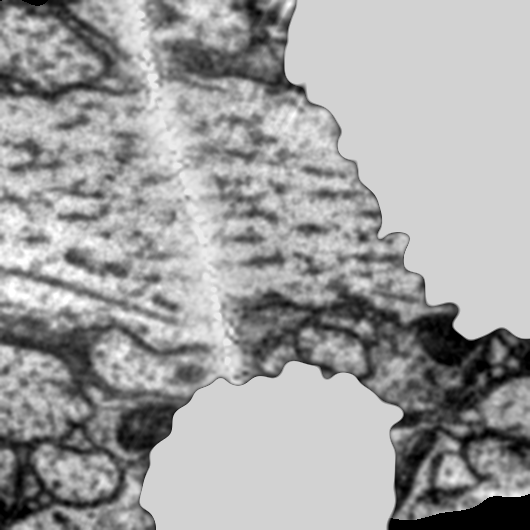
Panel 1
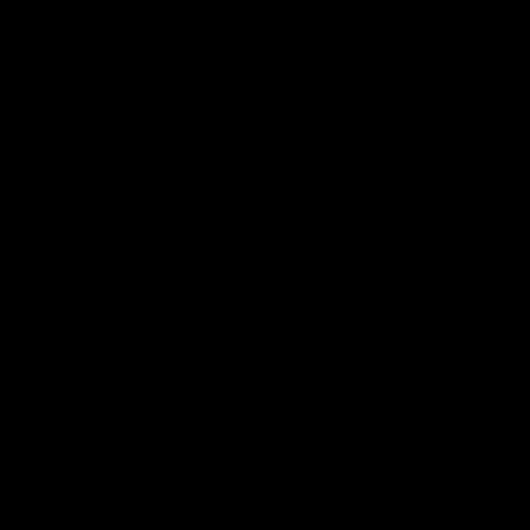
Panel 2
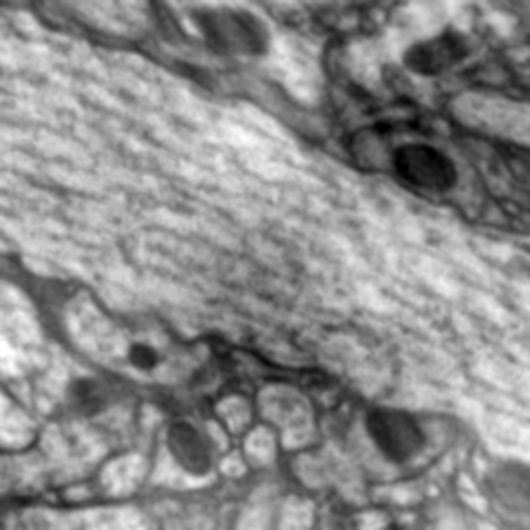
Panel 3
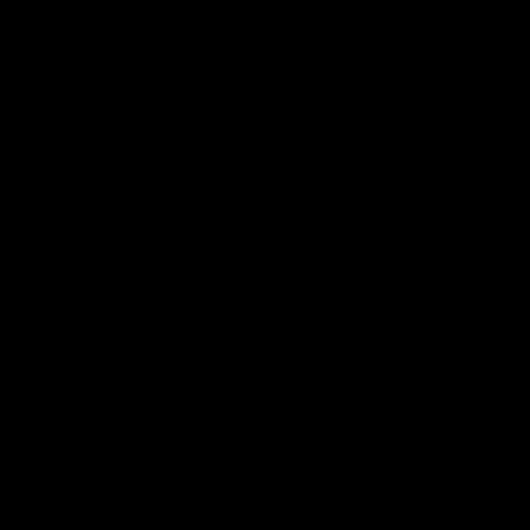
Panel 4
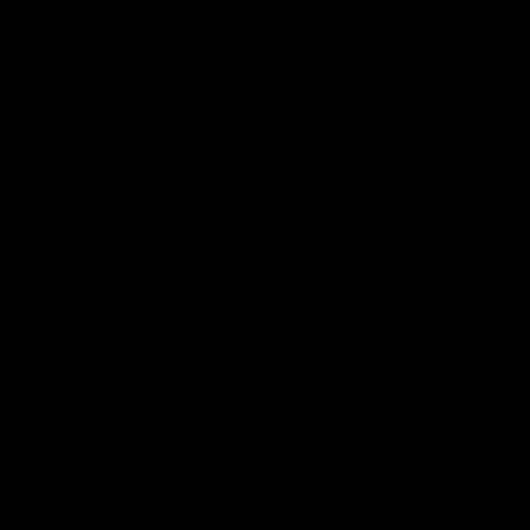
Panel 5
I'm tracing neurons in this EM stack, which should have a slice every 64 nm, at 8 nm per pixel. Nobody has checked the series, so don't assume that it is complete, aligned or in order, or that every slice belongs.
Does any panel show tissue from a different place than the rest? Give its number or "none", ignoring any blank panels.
none

